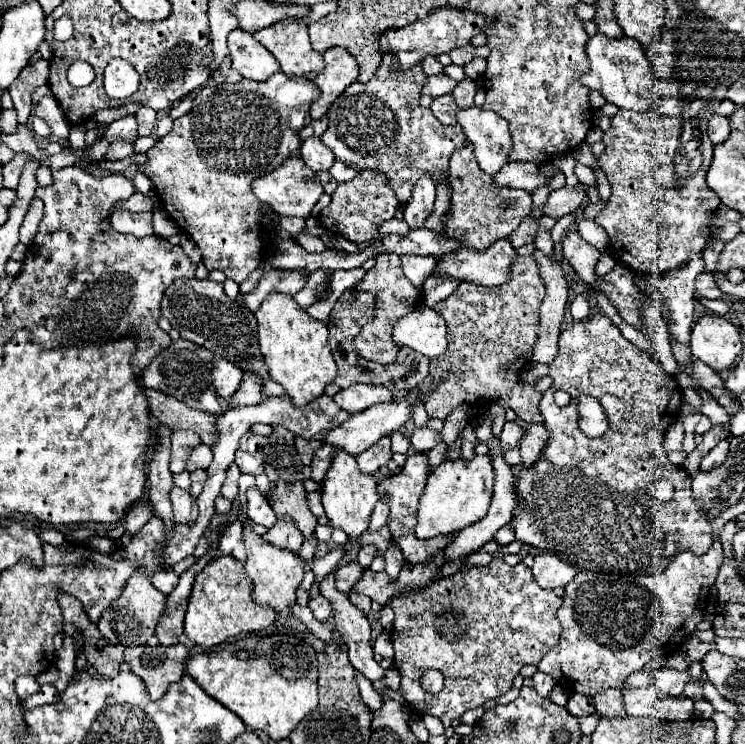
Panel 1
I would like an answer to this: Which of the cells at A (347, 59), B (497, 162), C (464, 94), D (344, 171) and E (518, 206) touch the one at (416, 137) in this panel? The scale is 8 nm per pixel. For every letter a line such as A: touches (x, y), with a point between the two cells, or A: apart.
A: touches (340, 94)
B: touches (463, 132)
C: apart
D: touches (347, 164)
E: touches (451, 156)

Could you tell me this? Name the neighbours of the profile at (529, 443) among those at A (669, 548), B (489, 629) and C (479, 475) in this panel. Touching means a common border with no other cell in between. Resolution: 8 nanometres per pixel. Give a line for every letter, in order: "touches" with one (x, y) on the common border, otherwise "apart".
A: touches (543, 448)
B: apart
C: apart

